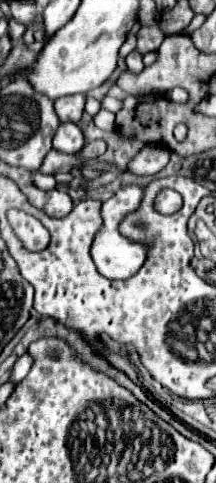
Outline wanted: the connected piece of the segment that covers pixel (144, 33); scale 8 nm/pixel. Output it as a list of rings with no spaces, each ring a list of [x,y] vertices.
[[[154,25],[154,27],[142,27],[138,31],[138,47],[136,47],[136,51],[140,55],[144,55],[148,51],[158,49],[162,41],[164,41],[164,33],[162,33],[162,29],[158,25]]]

